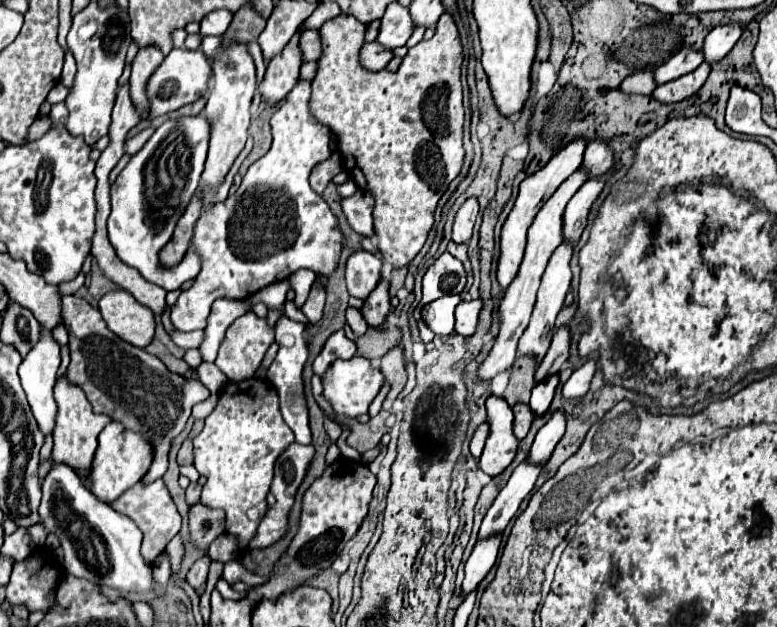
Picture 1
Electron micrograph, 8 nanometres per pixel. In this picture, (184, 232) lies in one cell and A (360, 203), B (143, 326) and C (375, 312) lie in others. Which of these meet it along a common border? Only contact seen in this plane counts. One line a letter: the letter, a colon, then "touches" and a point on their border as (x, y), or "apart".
A: apart
B: apart
C: apart

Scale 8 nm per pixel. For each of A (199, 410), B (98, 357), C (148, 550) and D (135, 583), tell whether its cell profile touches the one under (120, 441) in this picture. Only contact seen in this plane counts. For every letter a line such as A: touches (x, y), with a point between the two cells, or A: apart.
A: apart
B: touches (141, 435)
C: touches (125, 492)
D: touches (93, 493)

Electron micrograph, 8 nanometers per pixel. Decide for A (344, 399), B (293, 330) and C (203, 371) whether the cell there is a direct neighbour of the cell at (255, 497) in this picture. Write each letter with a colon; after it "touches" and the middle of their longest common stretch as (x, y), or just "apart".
A: apart
B: touches (283, 416)
C: touches (223, 386)

